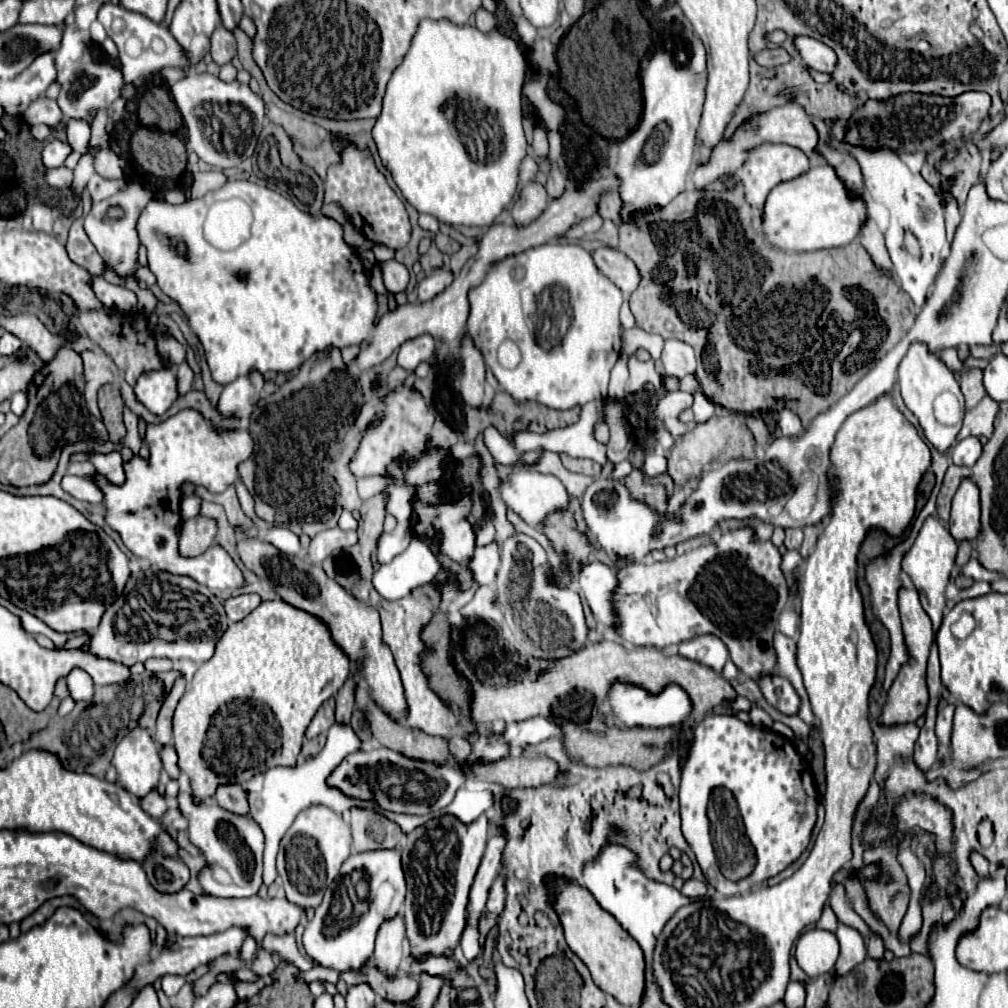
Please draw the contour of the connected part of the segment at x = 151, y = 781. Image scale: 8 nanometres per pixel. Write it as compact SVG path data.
M132 729L118 743L112 765L118 773L118 783L138 799L158 787L162 771L160 749L146 729Z

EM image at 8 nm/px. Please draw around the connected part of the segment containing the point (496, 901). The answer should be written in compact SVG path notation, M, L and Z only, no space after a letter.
M498 875L494 885L490 887L488 903L486 903L486 913L488 915L500 915L504 909L504 877Z

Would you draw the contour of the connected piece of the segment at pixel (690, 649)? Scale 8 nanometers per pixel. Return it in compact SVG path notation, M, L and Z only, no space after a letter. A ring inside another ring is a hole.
M700 635L678 645L678 655L690 661L698 661L716 673L722 673L722 667L728 659L726 645L712 635Z

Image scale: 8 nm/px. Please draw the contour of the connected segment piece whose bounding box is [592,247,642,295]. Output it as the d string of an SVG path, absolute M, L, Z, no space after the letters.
M602 247L602 249L596 249L596 251L592 253L592 257L594 257L598 269L600 269L618 289L622 289L624 295L630 295L630 293L638 287L642 275L640 275L638 267L634 265L634 261L628 259L624 253L616 251L616 249Z

